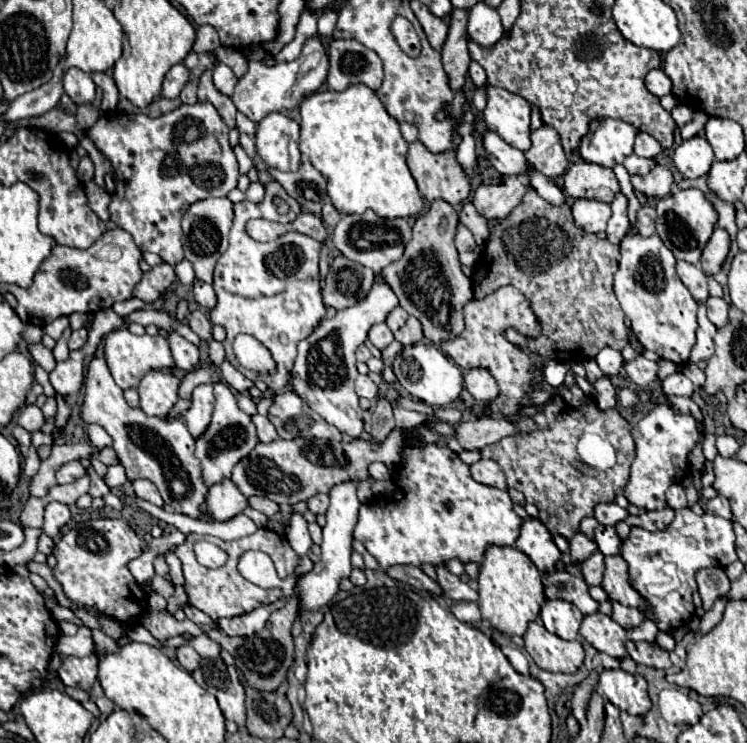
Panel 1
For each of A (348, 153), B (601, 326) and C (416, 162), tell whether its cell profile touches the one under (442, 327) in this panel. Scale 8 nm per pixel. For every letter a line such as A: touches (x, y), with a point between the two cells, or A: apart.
A: touches (419, 214)
B: touches (472, 288)
C: touches (443, 200)

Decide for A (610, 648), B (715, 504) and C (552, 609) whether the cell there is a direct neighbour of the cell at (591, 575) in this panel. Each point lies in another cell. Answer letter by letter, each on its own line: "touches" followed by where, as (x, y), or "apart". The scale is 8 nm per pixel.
A: apart
B: apart
C: apart

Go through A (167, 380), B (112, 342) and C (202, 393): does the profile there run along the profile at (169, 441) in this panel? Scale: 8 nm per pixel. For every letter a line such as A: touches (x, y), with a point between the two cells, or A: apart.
A: touches (149, 414)
B: touches (111, 374)
C: touches (187, 429)

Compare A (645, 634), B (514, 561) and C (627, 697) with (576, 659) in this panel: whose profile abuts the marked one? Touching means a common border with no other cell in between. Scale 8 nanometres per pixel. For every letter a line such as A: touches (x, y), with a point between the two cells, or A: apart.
A: apart
B: touches (528, 625)
C: apart

